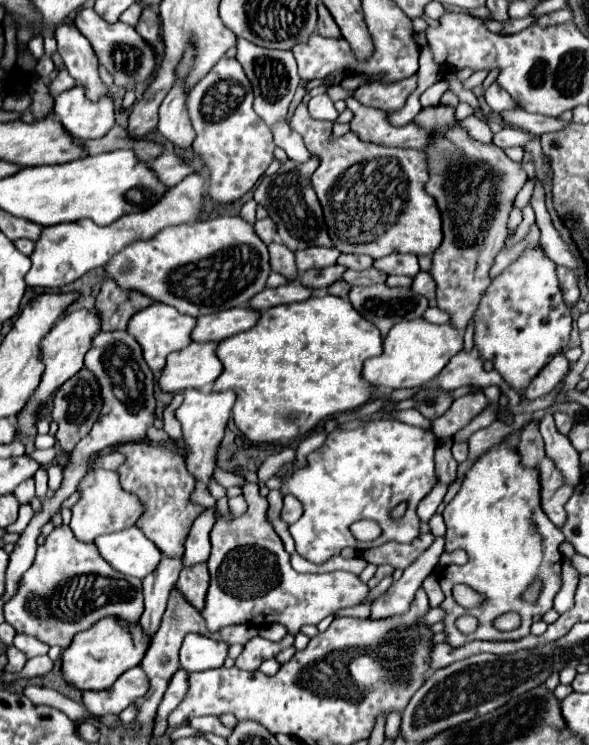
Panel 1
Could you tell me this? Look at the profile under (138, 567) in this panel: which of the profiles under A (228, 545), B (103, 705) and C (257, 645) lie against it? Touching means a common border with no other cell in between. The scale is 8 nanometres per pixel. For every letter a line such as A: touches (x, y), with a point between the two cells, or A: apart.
A: apart
B: apart
C: apart

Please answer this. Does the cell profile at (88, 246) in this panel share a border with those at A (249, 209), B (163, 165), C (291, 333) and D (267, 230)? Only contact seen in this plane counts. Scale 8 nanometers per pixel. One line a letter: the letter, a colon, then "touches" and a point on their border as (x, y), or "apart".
A: apart
B: touches (181, 180)
C: apart
D: apart

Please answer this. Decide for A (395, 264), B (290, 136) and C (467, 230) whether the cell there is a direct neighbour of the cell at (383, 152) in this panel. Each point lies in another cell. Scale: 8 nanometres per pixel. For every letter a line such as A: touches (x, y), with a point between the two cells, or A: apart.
A: touches (396, 252)
B: touches (299, 135)
C: touches (435, 201)

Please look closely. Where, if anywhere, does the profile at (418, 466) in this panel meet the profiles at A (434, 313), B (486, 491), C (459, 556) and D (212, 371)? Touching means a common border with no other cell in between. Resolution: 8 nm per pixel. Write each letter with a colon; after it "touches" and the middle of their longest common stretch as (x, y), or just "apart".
A: apart
B: apart
C: apart
D: apart

